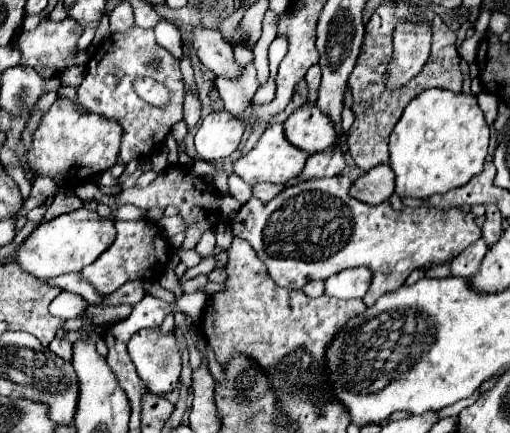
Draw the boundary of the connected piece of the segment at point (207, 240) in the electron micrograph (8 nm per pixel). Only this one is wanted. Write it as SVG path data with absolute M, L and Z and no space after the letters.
M206 231L206 235L202 235L202 239L200 239L198 247L196 247L196 253L198 253L200 257L210 257L212 251L214 251L214 247L216 247L214 231Z

